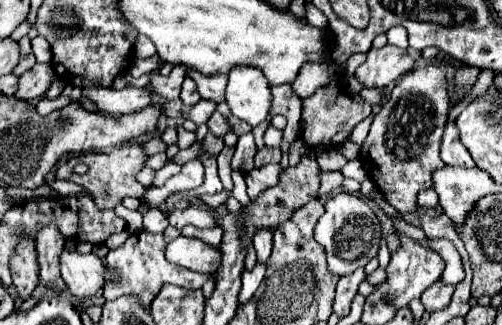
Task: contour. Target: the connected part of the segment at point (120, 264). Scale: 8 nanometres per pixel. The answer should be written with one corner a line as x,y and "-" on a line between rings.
139,230
139,232
131,234
125,240
123,246
119,246
115,250
109,250
105,260
107,260
109,266
119,268
121,282
119,284
107,284
103,288
103,298
105,300
115,300
119,296
135,296
143,308
151,306
151,300
157,296
157,292
163,284
173,284
173,286
195,290
195,288
201,288
203,282
207,280
205,274
191,272
191,270
185,270
185,268
179,268
179,266
167,262
163,234
151,234
147,230

